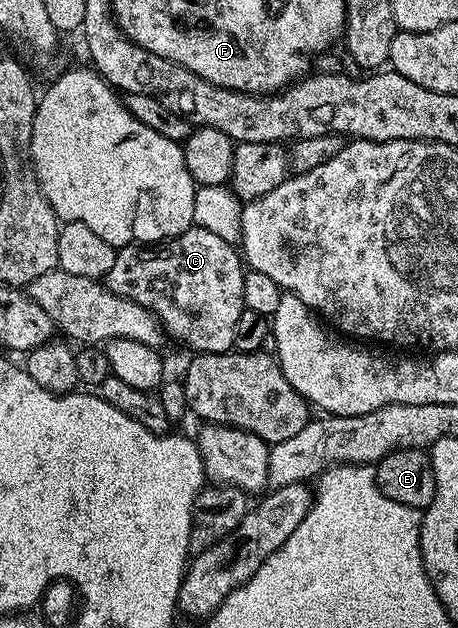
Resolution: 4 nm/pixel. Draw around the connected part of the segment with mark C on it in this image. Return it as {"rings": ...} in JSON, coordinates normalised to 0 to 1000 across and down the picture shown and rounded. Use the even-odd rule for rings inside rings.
{"rings":[[[419,361],[354,387],[288,387],[266,392],[251,404],[247,425],[238,425],[229,452],[255,471],[323,492],[345,506],[367,538],[384,537],[395,548],[410,549],[417,559],[502,562],[509,556],[509,519],[535,490],[533,433],[535,417],[524,398],[507,385],[483,381],[483,374],[465,374],[465,368]]]}

